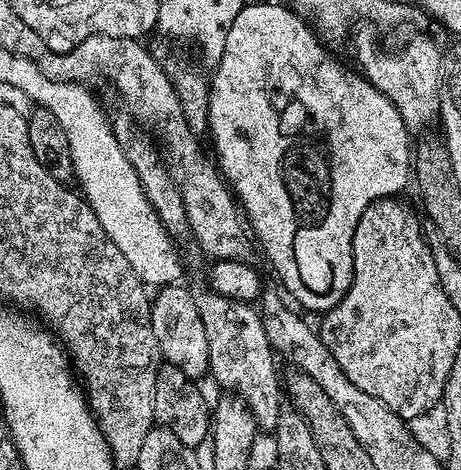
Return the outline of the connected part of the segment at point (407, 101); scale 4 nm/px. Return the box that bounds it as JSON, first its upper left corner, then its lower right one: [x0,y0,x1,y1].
[356,33,442,131]

